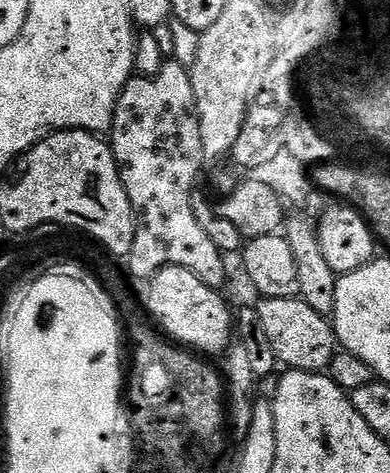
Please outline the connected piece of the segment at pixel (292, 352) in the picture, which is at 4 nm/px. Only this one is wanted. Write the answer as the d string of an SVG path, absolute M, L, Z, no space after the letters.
M265 298L260 303L255 308L258 324L263 328L278 361L286 369L295 372L324 373L335 351L332 323L311 310L311 306L307 306L307 302L300 298Z

